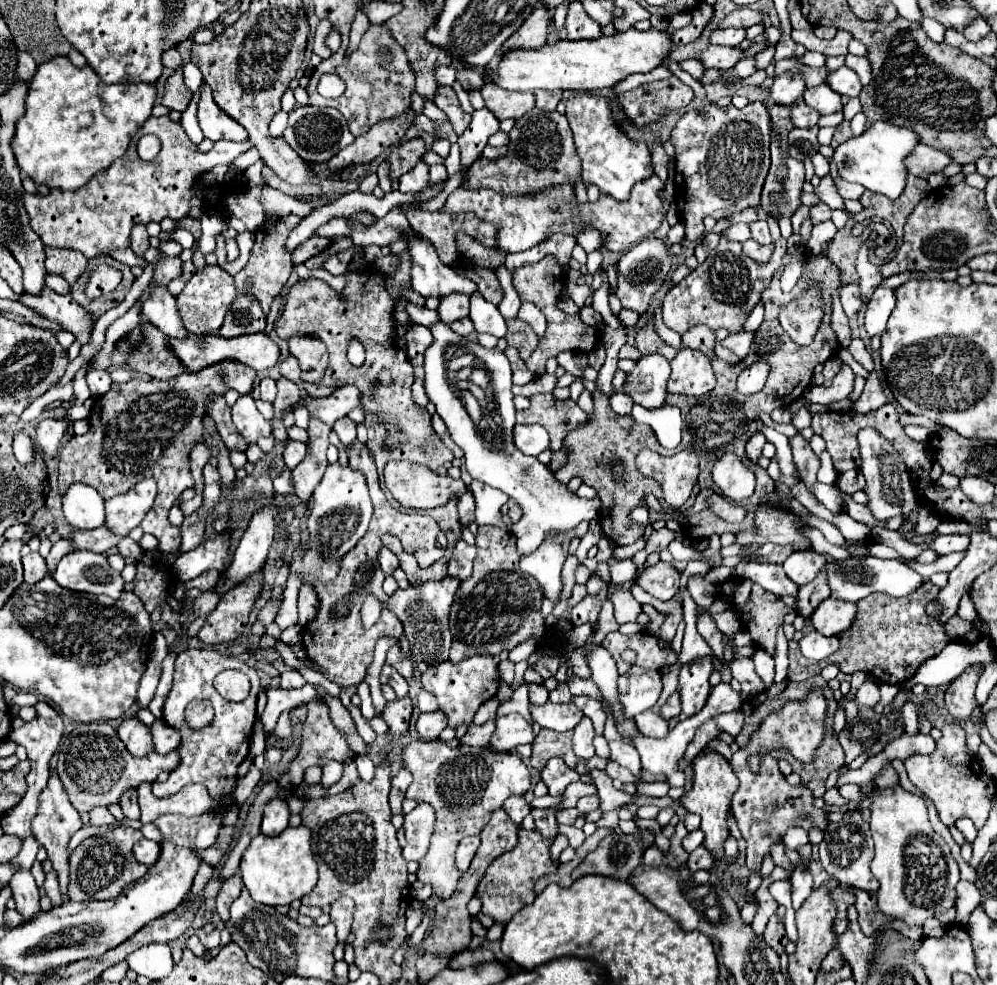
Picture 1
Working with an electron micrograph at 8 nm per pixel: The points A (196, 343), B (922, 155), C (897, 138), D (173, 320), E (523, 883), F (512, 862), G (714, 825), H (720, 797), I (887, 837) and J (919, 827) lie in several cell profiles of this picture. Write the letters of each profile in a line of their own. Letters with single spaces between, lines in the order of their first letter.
A
B
C
D
E F
G H
I J

